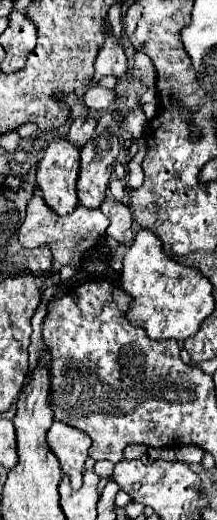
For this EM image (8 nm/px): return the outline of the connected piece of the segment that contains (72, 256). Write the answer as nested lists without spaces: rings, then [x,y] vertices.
[[[35,190],[33,198],[31,198],[31,202],[27,206],[25,222],[21,224],[21,228],[18,230],[18,240],[21,242],[23,248],[28,249],[37,248],[41,244],[51,246],[51,252],[53,252],[53,270],[49,274],[55,274],[65,264],[79,266],[81,260],[85,258],[85,252],[93,250],[97,246],[97,242],[105,234],[107,226],[109,226],[109,218],[99,208],[91,208],[91,210],[87,208],[87,210],[84,210],[84,206],[78,204],[71,214],[59,216],[59,214],[55,214],[47,206],[47,202],[41,196],[41,192]]]

